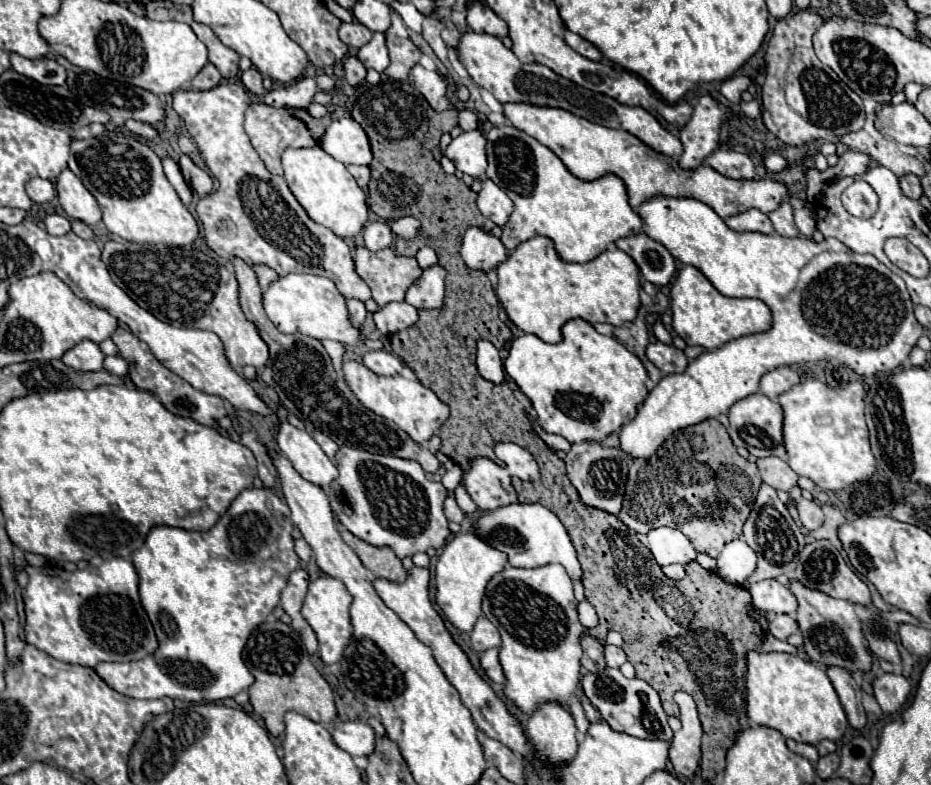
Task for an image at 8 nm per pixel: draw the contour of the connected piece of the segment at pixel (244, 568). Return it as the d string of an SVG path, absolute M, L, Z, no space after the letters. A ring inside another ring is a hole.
M250 487L250 489L244 489L244 491L238 495L238 503L236 503L236 499L234 499L234 503L230 505L230 509L220 517L220 521L218 521L208 533L184 531L184 529L166 527L166 525L154 527L154 529L148 533L148 537L146 537L144 545L140 547L140 551L136 551L136 553L132 555L132 563L134 563L134 567L136 567L136 555L138 555L138 569L136 569L136 573L138 573L138 577L140 577L140 599L142 599L142 607L146 609L146 613L148 613L148 617L150 617L150 621L152 621L152 625L154 625L154 631L156 631L156 637L158 637L158 649L156 649L152 655L148 655L146 659L142 659L142 661L130 661L130 663L98 663L98 665L96 665L96 673L98 673L98 675L106 681L106 685L110 685L114 691L118 691L118 693L122 693L122 695L128 695L128 697L134 697L134 699L162 699L162 697L166 695L166 697L170 697L170 699L180 699L180 701L188 701L188 703L200 703L200 701L220 701L220 699L236 697L240 691L248 689L248 687L254 683L254 677L250 675L250 671L246 669L246 665L244 665L244 661L242 661L242 649L244 649L244 645L246 645L246 637L252 633L254 625L260 625L260 623L262 623L264 615L268 617L268 615L272 613L272 609L274 609L274 607L278 605L278 601L280 601L280 591L284 589L290 571L294 571L296 567L300 567L300 559L298 559L298 555L294 553L292 529L294 529L294 523L290 521L290 509L288 509L288 505L286 505L286 503L276 495L276 491L270 489L270 487L258 487L258 489L256 489L256 487ZM242 519L244 519L244 521L262 521L260 527L262 527L262 531L268 531L268 533L264 533L264 537L270 537L270 541L272 541L272 551L274 551L274 557L272 557L270 561L262 561L262 565L236 565L236 563L226 561L224 557L216 557L214 553L210 553L208 545L204 545L204 539L212 537L214 531L234 531L234 537L236 537L238 533L242 533L240 537L236 537L236 541L242 541L242 539L244 539L244 521L242 521Z

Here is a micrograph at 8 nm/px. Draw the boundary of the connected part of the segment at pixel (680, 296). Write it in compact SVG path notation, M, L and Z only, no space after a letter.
M684 265L670 289L672 295L672 325L676 333L688 345L702 345L706 349L716 349L724 345L724 339L738 339L744 335L760 333L770 329L772 317L766 303L760 299L732 299L724 297L704 273L692 265Z

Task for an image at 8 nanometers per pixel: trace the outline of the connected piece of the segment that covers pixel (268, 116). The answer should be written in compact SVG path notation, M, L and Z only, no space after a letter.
M258 101L258 103L250 103L250 107L246 111L244 129L252 141L252 147L258 151L262 163L266 165L266 169L272 175L284 175L282 163L280 163L284 149L288 149L288 147L320 147L326 127L330 123L332 123L330 113L326 113L320 119L314 119L304 109L276 109L276 107L270 107L270 105Z

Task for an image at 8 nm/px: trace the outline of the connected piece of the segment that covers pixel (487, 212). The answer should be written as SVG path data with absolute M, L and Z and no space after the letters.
M484 179L476 203L478 203L478 209L482 211L482 215L492 219L500 227L508 221L508 217L514 209L514 203L508 199L508 195L490 179Z

